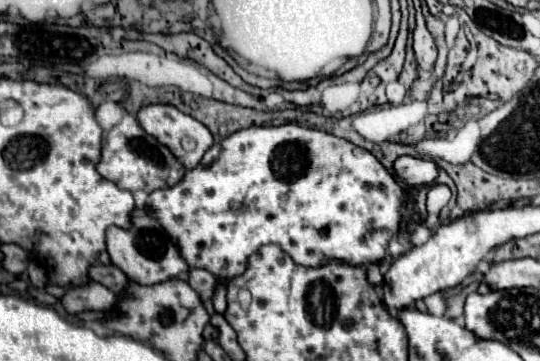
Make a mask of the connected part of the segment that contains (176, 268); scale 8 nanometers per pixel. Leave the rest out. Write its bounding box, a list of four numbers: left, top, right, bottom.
[107,207,189,285]

